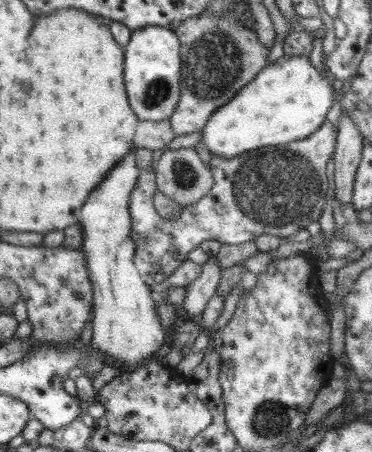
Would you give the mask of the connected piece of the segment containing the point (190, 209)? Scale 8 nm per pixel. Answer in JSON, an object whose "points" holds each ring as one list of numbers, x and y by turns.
{"points":[[326,120,313,134,303,140,287,142,277,146,263,146,249,150,237,158,225,160,213,154,210,169,214,178,212,190,193,205,185,206,184,212,175,220,167,221,155,211,153,206,154,179,149,173,142,173,130,193,129,213,131,233,129,238,136,246,134,264,141,278,149,286,169,277,187,258,191,250,197,249,204,240,217,240,222,244,244,244,261,235,288,238,310,223,316,224,326,202,328,180,327,162,335,152,337,129]]}

